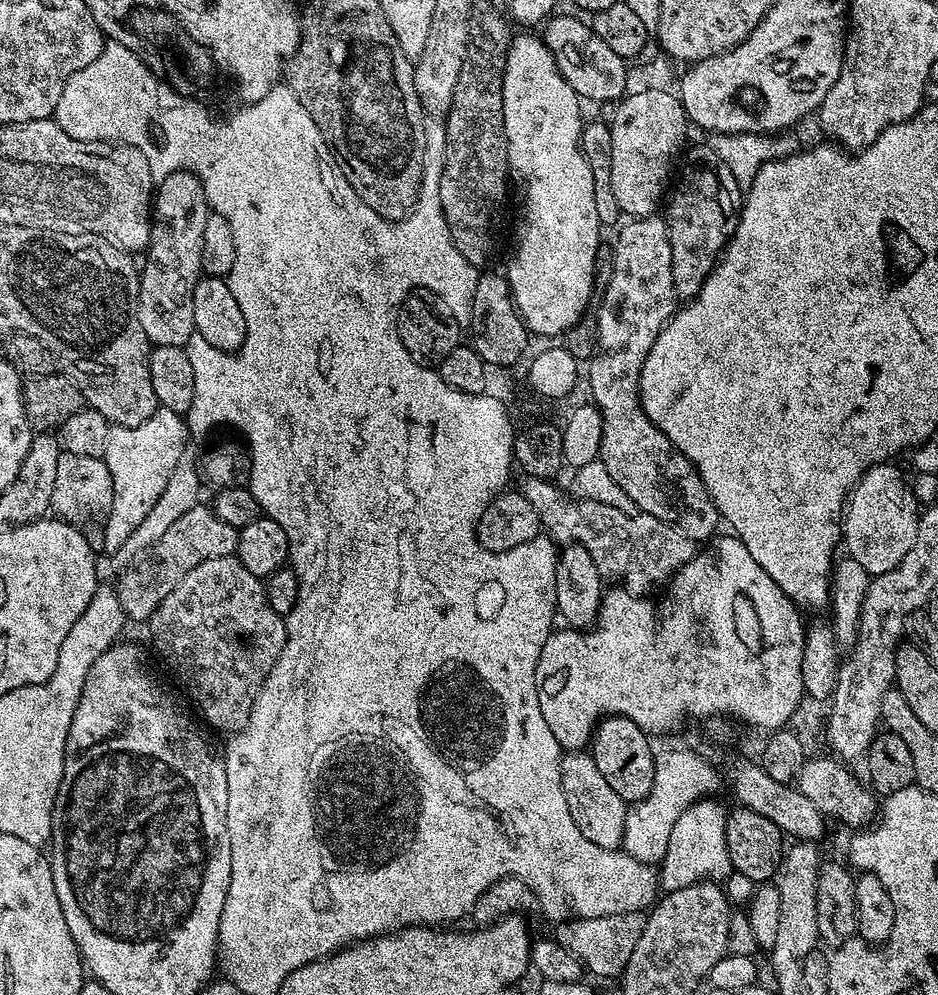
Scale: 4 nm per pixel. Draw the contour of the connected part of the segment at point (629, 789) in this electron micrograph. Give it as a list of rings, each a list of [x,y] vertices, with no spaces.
[[[605,716],[592,731],[590,754],[594,758],[594,766],[602,773],[602,778],[610,782],[610,787],[629,805],[638,803],[646,794],[650,794],[650,786],[654,786],[654,762],[656,752],[650,741],[649,733],[643,732],[634,721],[625,716]]]

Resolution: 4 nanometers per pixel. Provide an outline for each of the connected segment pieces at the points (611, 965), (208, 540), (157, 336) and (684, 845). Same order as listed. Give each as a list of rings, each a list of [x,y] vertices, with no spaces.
[[[627,912],[620,915],[606,915],[603,918],[572,917],[559,921],[553,928],[552,938],[562,947],[573,953],[583,967],[602,978],[617,979],[623,975],[629,955],[637,945],[644,929],[645,915],[641,912]]]
[[[197,506],[186,510],[186,514],[182,514],[182,518],[178,518],[178,522],[174,522],[174,526],[170,526],[152,548],[119,573],[117,580],[120,581],[115,581],[114,587],[125,617],[129,621],[147,622],[154,610],[158,610],[162,598],[166,598],[166,594],[170,594],[170,590],[174,590],[174,586],[178,586],[194,566],[210,558],[233,555],[237,542],[238,530],[222,522],[211,507]]]
[[[175,172],[159,181],[154,192],[154,207],[150,217],[152,233],[140,274],[140,305],[138,322],[146,330],[153,345],[187,345],[194,335],[194,286],[201,278],[202,233],[206,231],[209,214],[208,199],[200,179],[192,172]]]
[[[716,798],[700,800],[697,804],[690,805],[678,818],[678,822],[674,822],[666,854],[658,865],[661,889],[673,892],[703,880],[716,882],[721,879],[719,876],[733,875],[730,854],[726,850],[728,812],[718,801]]]

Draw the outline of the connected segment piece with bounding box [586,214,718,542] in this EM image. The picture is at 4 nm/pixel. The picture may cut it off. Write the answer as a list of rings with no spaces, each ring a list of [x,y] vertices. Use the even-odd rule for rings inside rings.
[[[660,214],[629,219],[619,229],[616,245],[612,248],[612,269],[608,272],[608,285],[600,300],[600,309],[594,312],[596,318],[596,354],[587,361],[588,388],[592,391],[591,403],[600,410],[602,438],[598,459],[606,466],[607,473],[633,500],[641,512],[650,514],[670,527],[676,528],[686,538],[700,542],[703,536],[711,537],[717,531],[718,513],[696,467],[658,430],[658,426],[646,414],[640,404],[640,375],[642,366],[664,325],[672,319],[678,307],[674,290],[674,274],[670,258],[670,238],[664,217]]]

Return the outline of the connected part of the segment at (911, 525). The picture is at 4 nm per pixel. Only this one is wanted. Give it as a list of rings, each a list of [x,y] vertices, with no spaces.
[[[893,463],[878,464],[864,472],[862,478],[849,493],[841,517],[841,539],[852,559],[869,576],[877,576],[892,570],[910,552],[918,534],[921,507],[914,498],[909,481]]]

